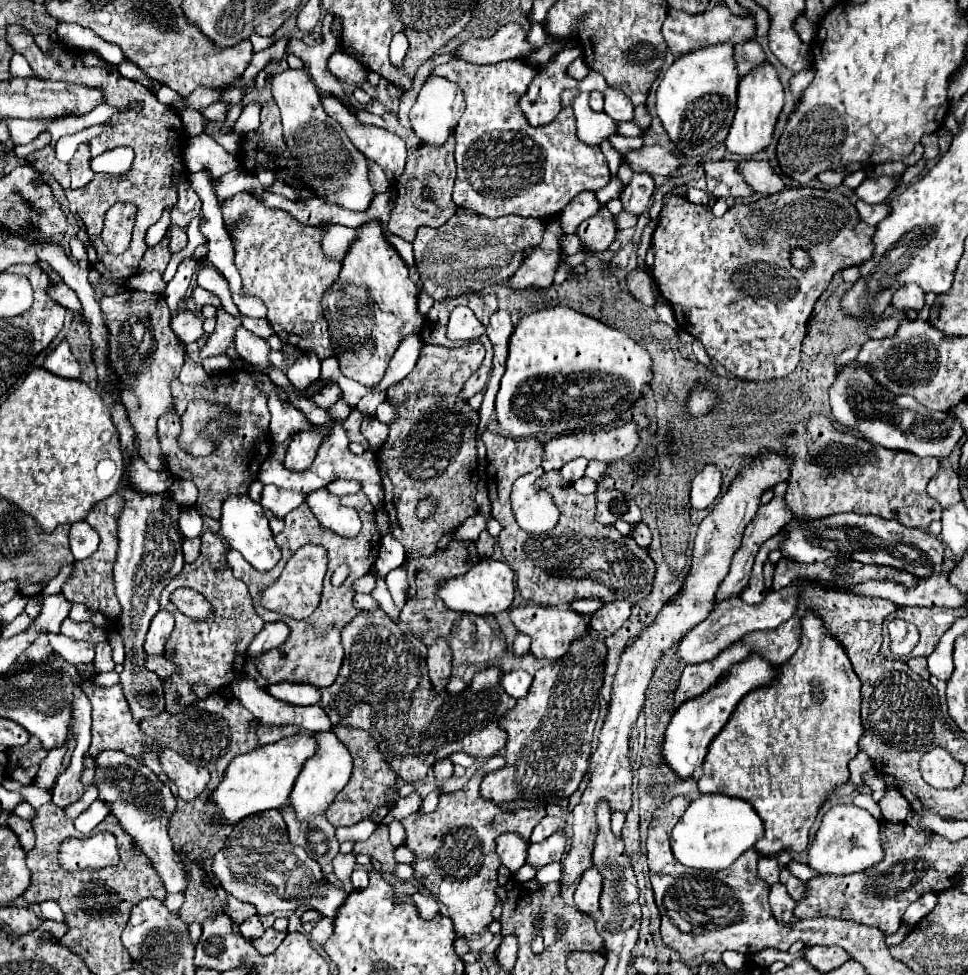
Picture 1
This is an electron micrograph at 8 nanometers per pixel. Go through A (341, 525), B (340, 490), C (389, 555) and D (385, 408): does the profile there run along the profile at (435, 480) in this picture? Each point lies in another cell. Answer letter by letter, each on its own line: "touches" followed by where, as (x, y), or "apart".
A: apart
B: apart
C: touches (399, 543)
D: touches (394, 410)

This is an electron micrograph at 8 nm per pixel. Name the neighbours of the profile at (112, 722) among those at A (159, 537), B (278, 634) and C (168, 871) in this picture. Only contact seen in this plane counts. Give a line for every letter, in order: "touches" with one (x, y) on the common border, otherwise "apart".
A: touches (127, 703)
B: apart
C: touches (118, 750)

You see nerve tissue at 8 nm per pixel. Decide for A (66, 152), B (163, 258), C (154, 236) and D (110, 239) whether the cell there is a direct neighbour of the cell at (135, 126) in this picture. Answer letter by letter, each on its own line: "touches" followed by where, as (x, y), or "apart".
A: touches (96, 135)
B: touches (140, 259)
C: touches (154, 223)
D: touches (107, 246)

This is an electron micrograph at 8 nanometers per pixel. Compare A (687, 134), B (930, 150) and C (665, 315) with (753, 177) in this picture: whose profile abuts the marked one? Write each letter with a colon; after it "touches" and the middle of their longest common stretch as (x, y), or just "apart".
A: apart
B: apart
C: apart

